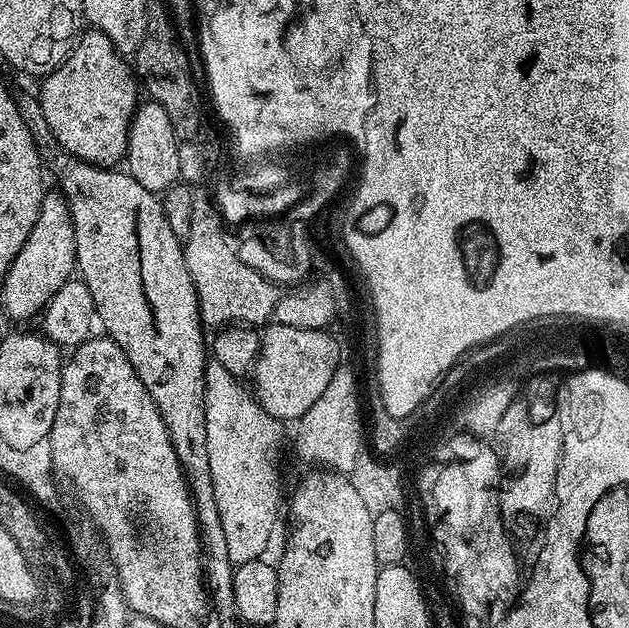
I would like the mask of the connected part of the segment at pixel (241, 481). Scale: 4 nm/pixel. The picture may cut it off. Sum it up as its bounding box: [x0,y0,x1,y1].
[201,359,283,566]

